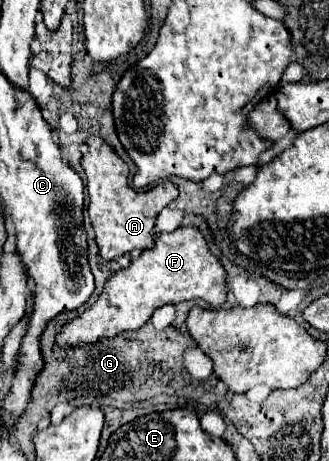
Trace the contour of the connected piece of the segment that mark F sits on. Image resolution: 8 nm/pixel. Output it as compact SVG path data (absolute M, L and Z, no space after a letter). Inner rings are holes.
M181 227L173 233L159 233L155 237L155 249L143 251L131 261L129 269L121 269L109 277L103 293L79 319L67 323L59 335L59 345L95 343L101 337L115 337L129 329L145 325L153 311L167 303L181 303L191 299L203 299L211 307L221 307L227 301L225 267L211 255L209 245L199 229Z

